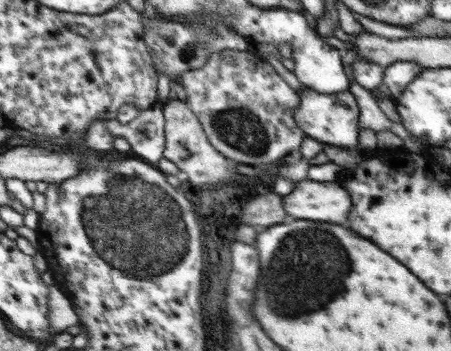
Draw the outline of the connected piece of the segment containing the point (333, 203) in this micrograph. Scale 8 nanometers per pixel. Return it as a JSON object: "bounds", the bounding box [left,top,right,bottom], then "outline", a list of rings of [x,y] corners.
{"bounds":[284,181,352,223],"outline":[[[300,181],[290,195],[284,197],[284,209],[296,219],[348,223],[352,199],[350,193],[336,183]]]}

